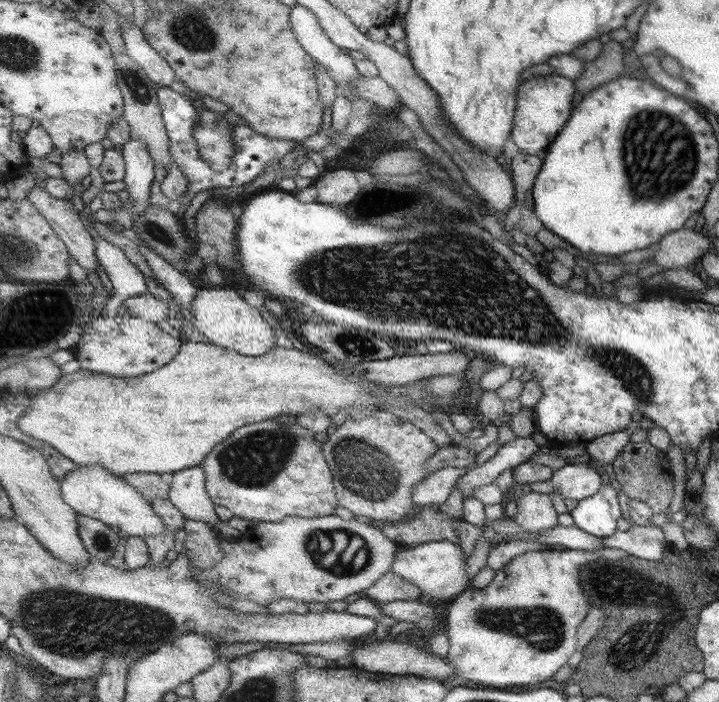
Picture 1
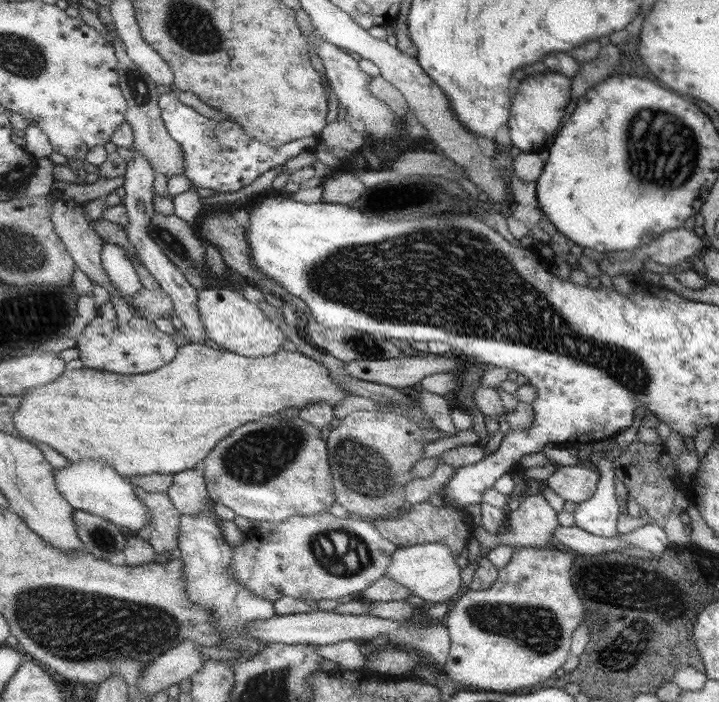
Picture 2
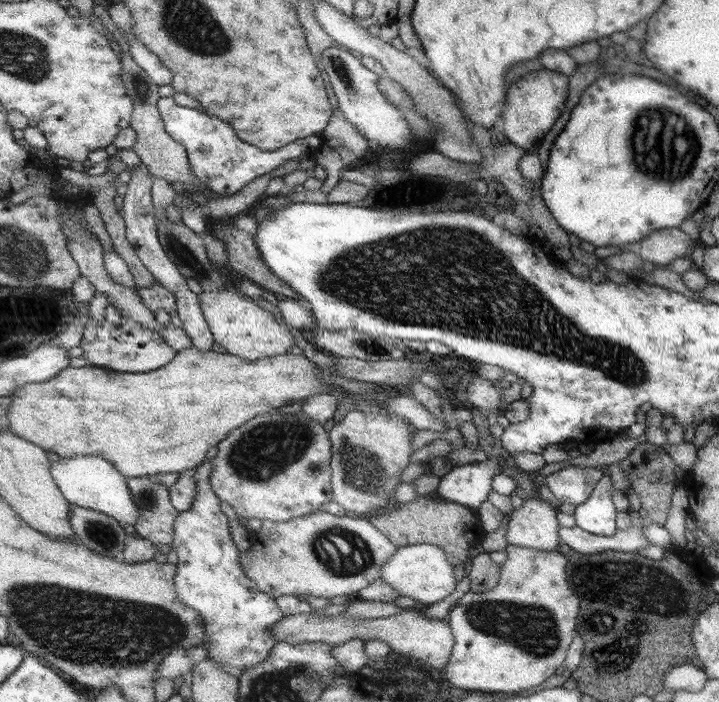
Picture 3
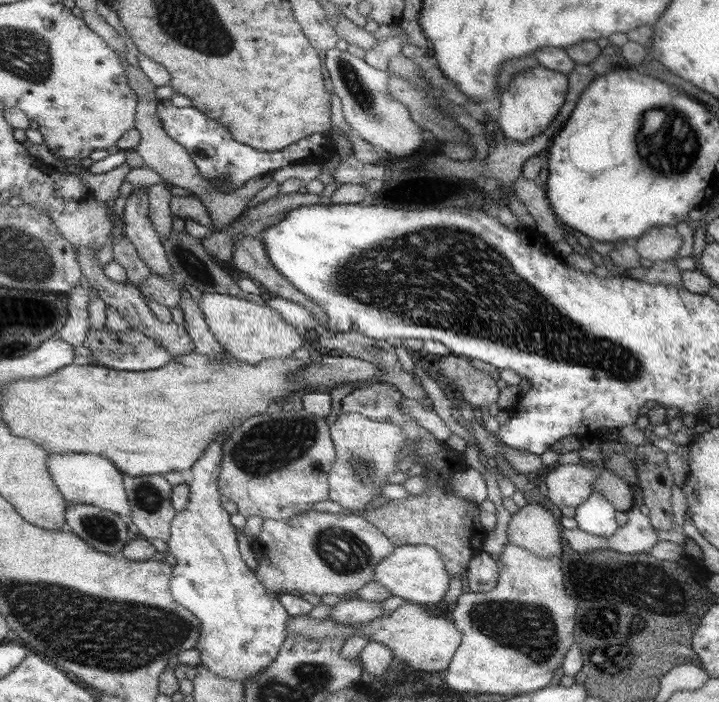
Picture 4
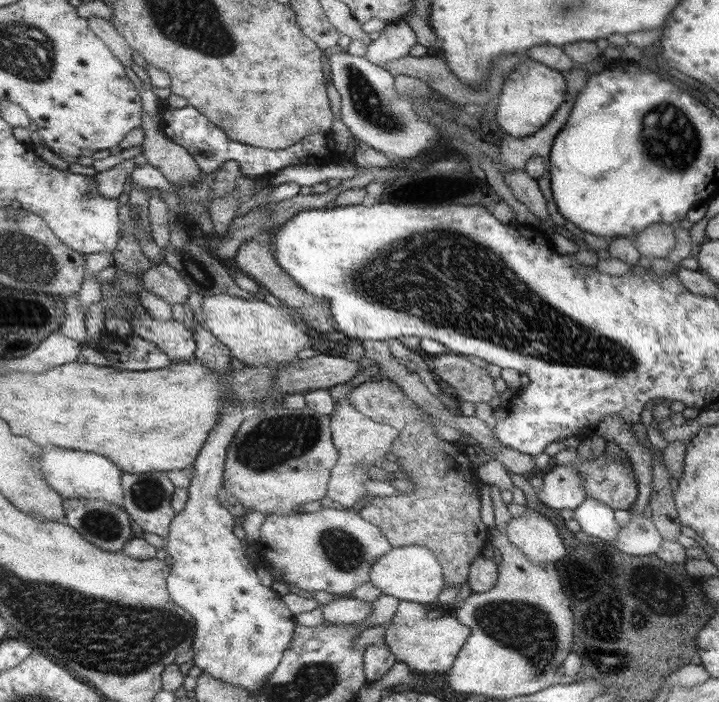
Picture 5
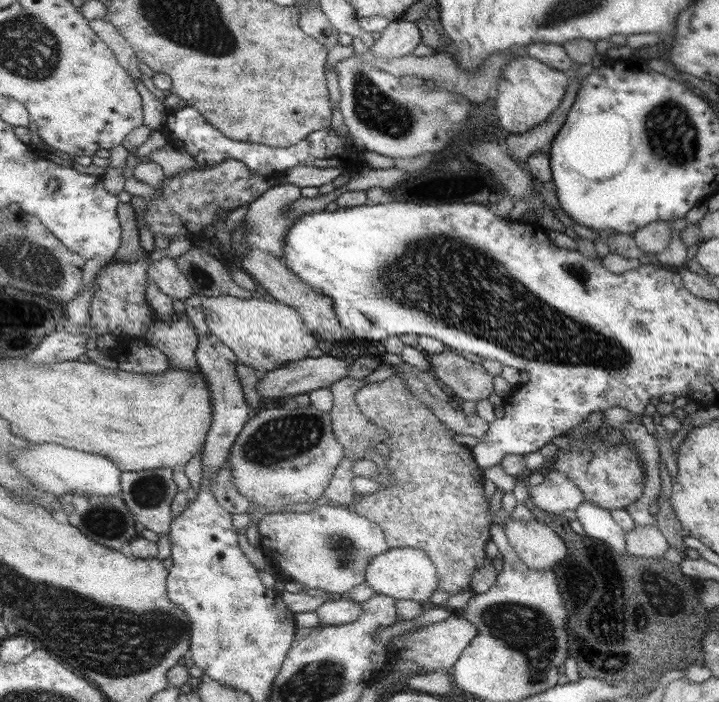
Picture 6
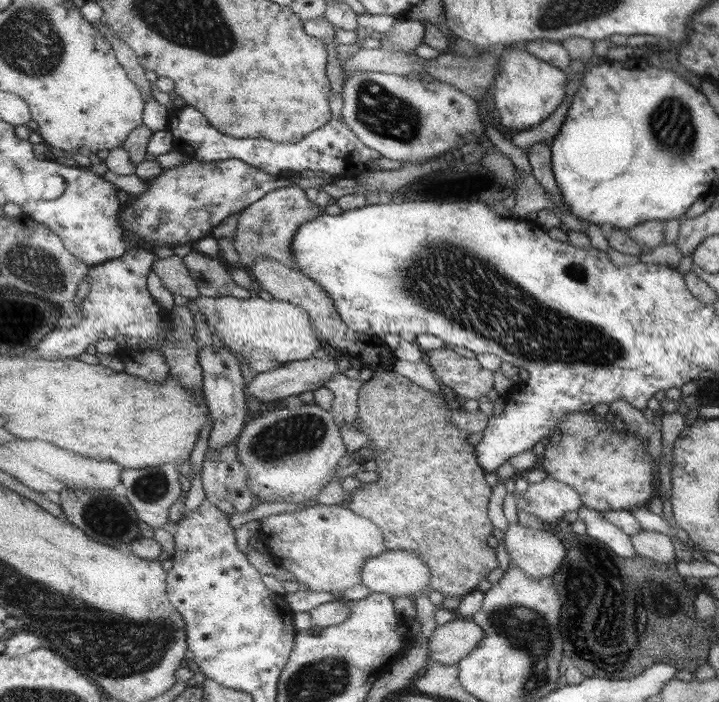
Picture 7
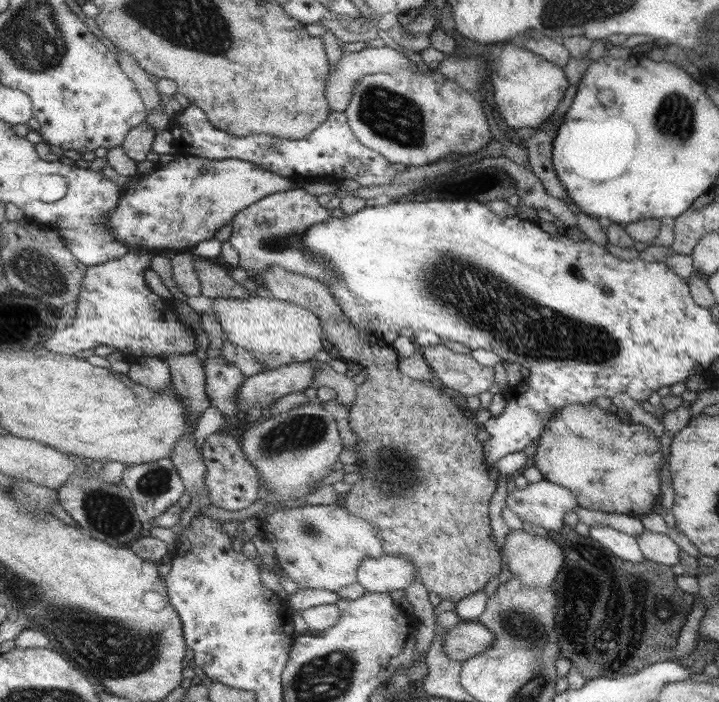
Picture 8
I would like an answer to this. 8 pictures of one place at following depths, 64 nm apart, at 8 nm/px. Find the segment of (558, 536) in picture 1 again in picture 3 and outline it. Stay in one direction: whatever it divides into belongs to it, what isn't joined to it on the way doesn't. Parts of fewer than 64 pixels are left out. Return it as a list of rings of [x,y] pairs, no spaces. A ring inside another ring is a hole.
[[[630,512],[633,523],[626,529],[620,529],[612,536],[598,536],[590,534],[576,525],[562,527],[560,529],[561,542],[569,546],[569,552],[580,554],[598,554],[606,550],[616,552],[634,552],[649,546],[649,542],[643,536],[642,527],[648,522],[639,513]]]

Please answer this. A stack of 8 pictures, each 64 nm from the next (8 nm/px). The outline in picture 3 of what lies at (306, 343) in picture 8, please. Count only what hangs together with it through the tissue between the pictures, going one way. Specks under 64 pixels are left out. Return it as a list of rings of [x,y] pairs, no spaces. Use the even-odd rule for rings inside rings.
[[[203,290],[200,294],[199,306],[202,308],[214,341],[225,348],[228,354],[255,361],[259,358],[286,354],[290,346],[296,346],[292,340],[294,337],[274,320],[270,312],[246,300],[246,297],[240,296],[240,293],[226,292],[226,290]]]

